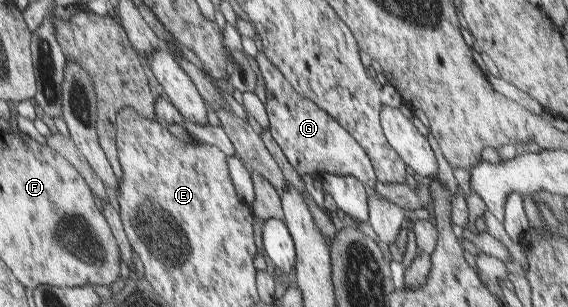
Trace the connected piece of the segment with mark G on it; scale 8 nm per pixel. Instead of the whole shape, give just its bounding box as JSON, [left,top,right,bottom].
[254,51,378,194]

